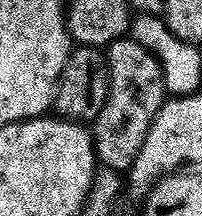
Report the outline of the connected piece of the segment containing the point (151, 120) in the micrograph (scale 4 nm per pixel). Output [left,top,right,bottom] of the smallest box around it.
[95,37,167,173]

